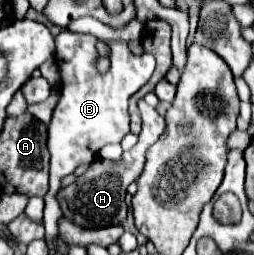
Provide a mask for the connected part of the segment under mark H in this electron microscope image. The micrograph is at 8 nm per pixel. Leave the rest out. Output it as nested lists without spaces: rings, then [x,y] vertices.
[[[143,99],[138,101],[138,108],[142,119],[139,142],[129,152],[123,152],[123,158],[117,162],[101,160],[93,164],[91,172],[85,172],[81,178],[77,178],[75,184],[69,184],[59,192],[63,216],[73,224],[79,224],[83,228],[105,228],[105,226],[117,226],[127,218],[127,204],[125,204],[127,186],[141,176],[149,146],[153,146],[159,140],[159,136],[166,128],[165,118]]]

